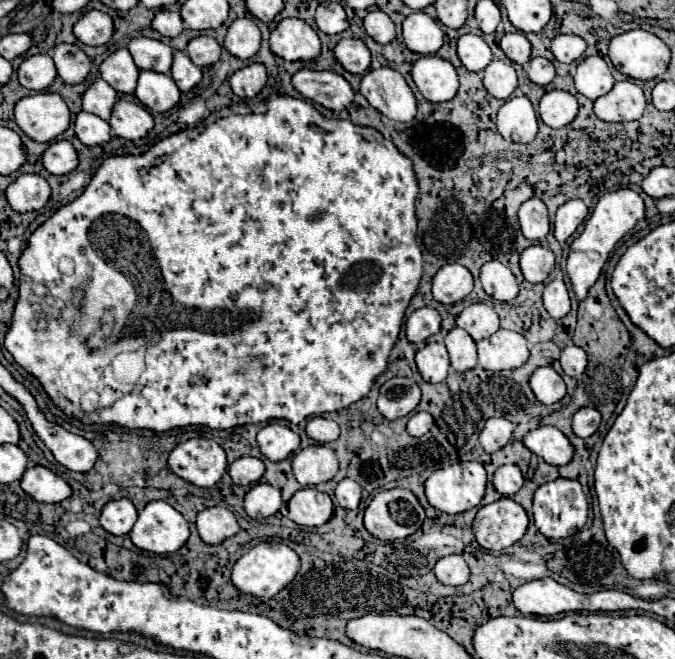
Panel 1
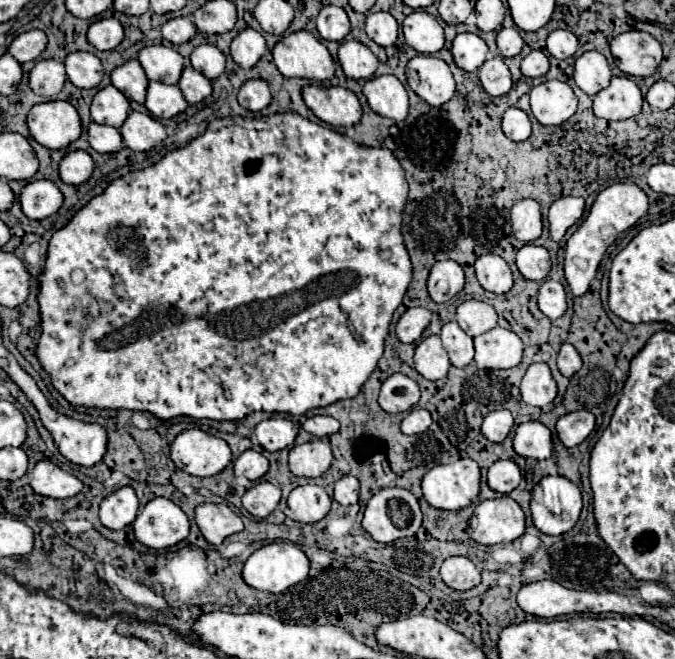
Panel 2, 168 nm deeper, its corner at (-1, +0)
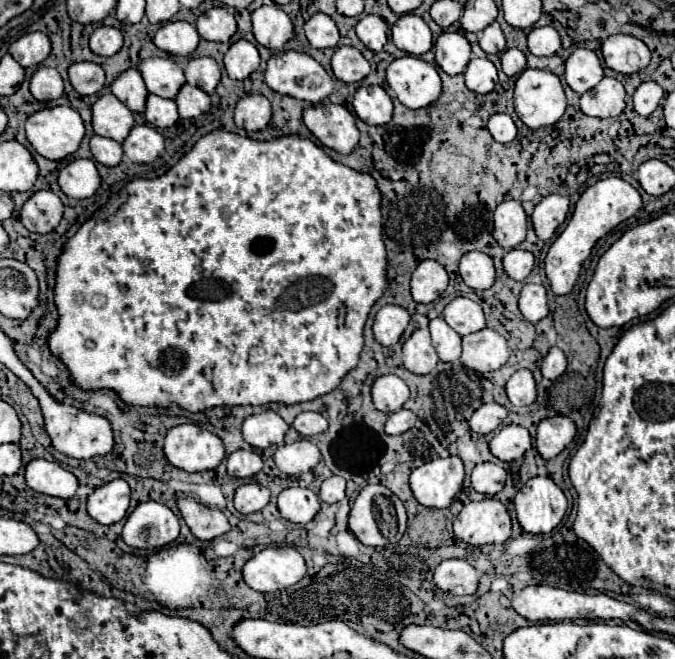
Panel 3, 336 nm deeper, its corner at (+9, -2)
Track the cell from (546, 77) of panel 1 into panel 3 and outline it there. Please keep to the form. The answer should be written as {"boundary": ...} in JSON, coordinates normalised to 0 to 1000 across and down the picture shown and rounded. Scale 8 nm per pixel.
{"boundary":[[[750,74],[744,80],[744,108],[759,117],[770,114],[779,105],[779,83],[770,74]]]}

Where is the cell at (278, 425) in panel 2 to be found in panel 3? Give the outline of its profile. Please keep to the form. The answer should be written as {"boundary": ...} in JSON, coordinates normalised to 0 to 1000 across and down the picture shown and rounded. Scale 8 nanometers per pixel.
{"boundary":[[[388,624],[382,630],[370,630],[359,645],[361,666],[379,681],[418,675],[424,654],[427,654],[427,645],[406,624]]]}

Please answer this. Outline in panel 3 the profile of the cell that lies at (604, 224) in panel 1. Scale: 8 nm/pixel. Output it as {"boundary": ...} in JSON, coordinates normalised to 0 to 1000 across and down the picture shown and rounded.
{"boundary":[[[919,269],[892,272],[859,296],[839,347],[815,372],[812,387],[806,393],[809,417],[818,432],[821,448],[841,448],[847,442],[847,436],[853,432],[853,423],[859,417],[862,399],[874,390],[874,381],[883,372],[883,366],[892,363],[898,354],[904,354],[913,341],[933,332],[948,314],[951,314],[948,293]]]}

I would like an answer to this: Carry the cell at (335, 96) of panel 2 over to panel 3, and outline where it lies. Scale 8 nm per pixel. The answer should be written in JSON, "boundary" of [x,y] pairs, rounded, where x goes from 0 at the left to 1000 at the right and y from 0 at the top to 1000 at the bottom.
{"boundary":[[[471,156],[450,165],[450,190],[483,223],[519,232],[530,217],[530,193],[524,175],[501,156]]]}

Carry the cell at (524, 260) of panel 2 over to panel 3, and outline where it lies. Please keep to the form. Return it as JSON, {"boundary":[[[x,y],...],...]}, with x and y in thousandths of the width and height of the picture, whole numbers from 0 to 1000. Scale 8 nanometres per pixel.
{"boundary":[[[759,378],[747,387],[747,411],[761,426],[776,426],[791,405],[791,387],[776,378]]]}

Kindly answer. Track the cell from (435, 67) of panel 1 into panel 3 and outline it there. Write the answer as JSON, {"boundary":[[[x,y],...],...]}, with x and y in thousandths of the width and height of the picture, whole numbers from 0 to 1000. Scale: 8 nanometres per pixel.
{"boundary":[[[613,83],[581,93],[572,108],[572,120],[590,153],[604,165],[634,162],[652,147],[655,138],[655,123],[646,102]]]}

